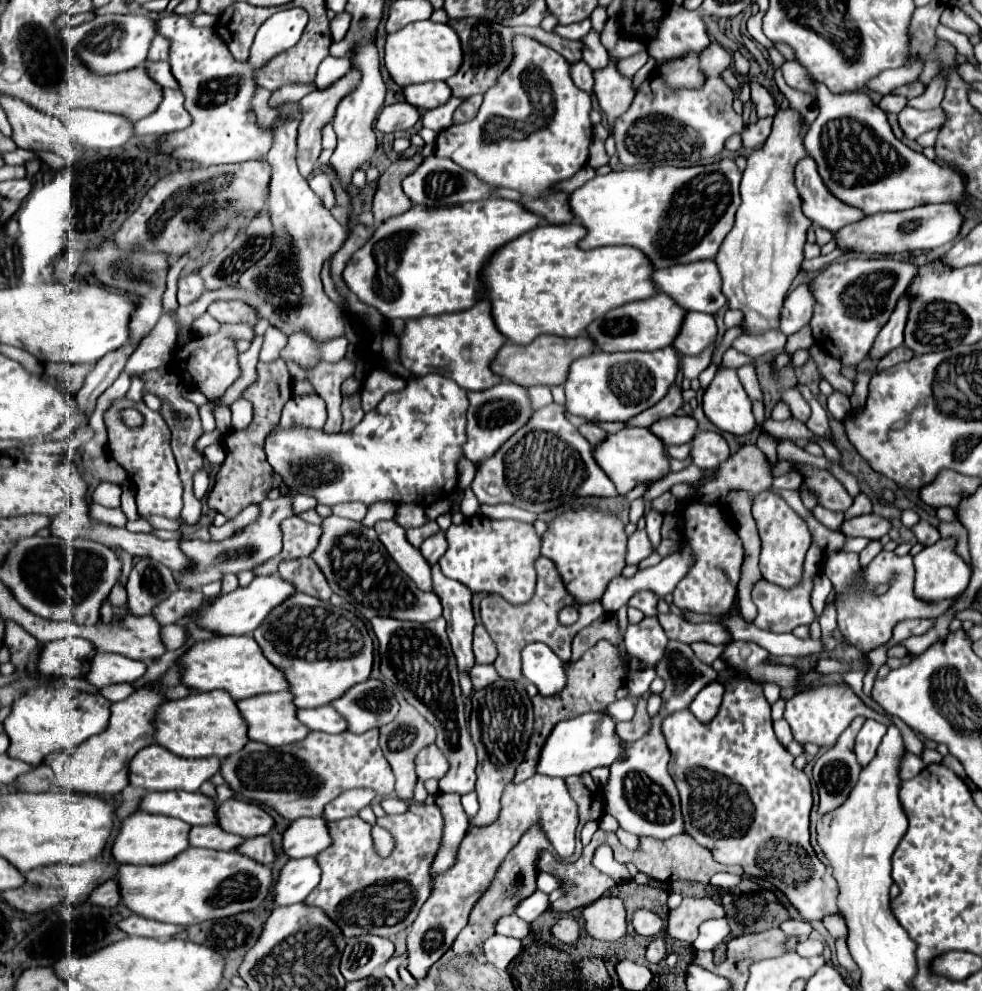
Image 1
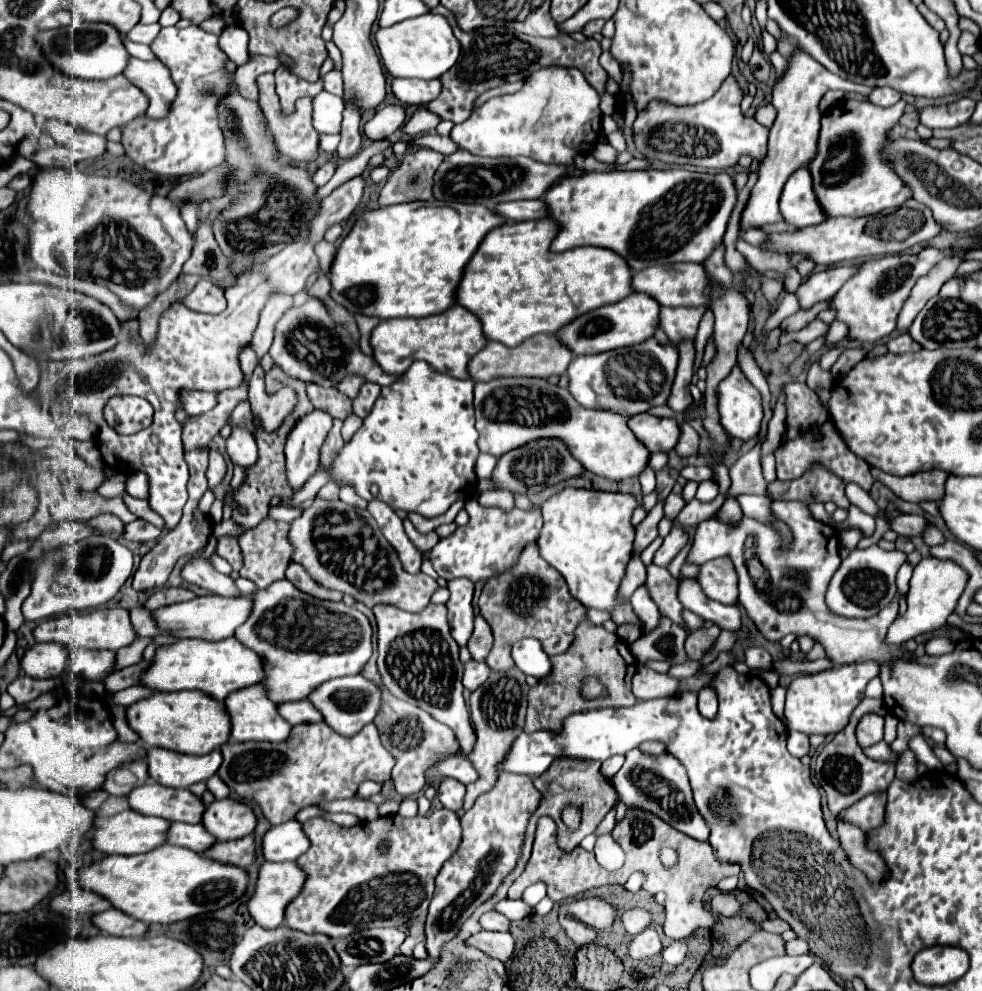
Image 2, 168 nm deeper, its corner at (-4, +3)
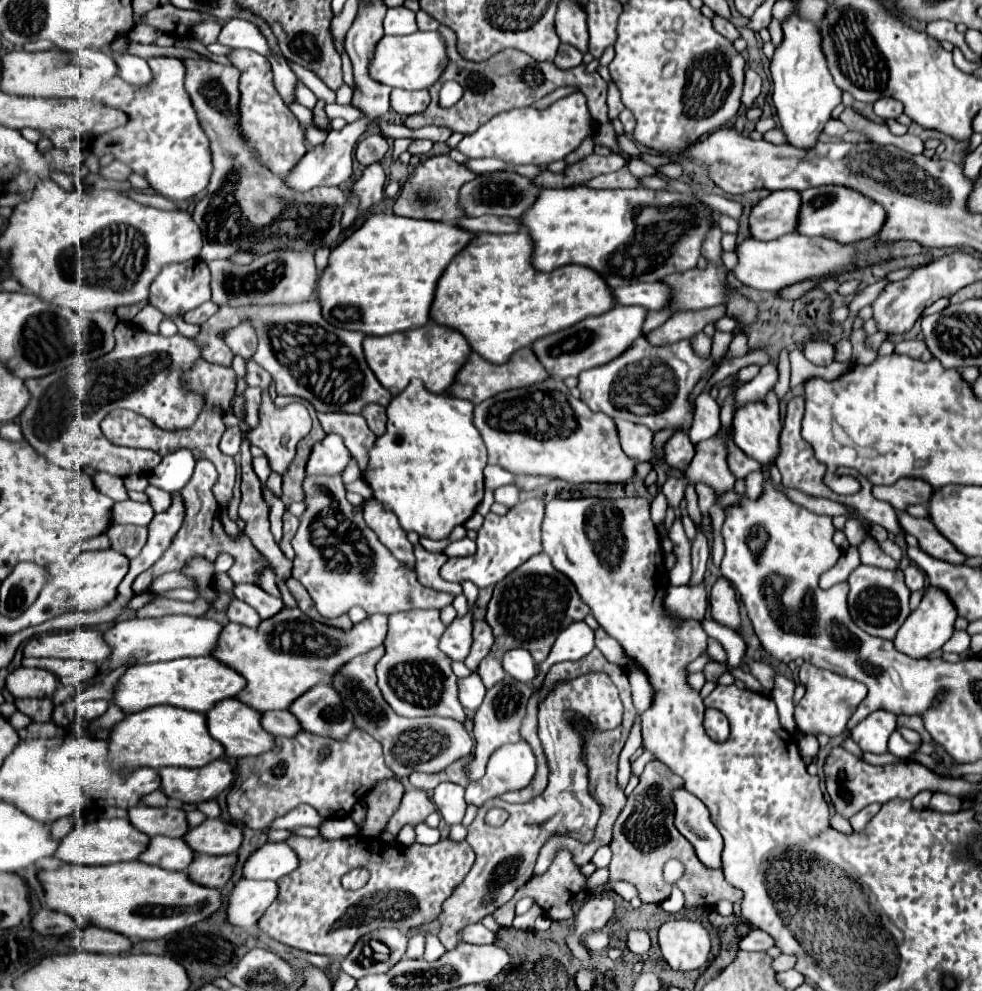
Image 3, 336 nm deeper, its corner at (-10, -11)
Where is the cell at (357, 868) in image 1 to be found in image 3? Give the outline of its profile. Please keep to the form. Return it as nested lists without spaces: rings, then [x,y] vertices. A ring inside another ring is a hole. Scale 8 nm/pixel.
[[[291,836],[287,844],[299,854],[299,866],[291,874],[279,878],[279,902],[273,902],[267,914],[259,920],[259,930],[261,934],[267,934],[269,938],[285,946],[335,958],[347,956],[353,950],[355,942],[371,930],[397,928],[401,932],[407,932],[411,928],[433,922],[441,914],[441,902],[451,896],[453,888],[459,886],[459,882],[463,882],[475,860],[475,852],[471,850],[471,846],[467,846],[465,840],[453,842],[451,838],[441,838],[433,846],[425,846],[419,842],[401,846],[397,842],[387,844],[379,838],[367,836],[349,836],[341,840]],[[355,866],[367,868],[371,872],[371,878],[361,890],[349,892],[341,886],[341,878]]]

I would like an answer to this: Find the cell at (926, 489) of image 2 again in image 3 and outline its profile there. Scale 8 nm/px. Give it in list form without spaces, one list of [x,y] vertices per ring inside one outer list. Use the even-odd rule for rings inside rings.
[[[901,478],[895,486],[873,486],[873,496],[889,502],[895,510],[907,510],[911,504],[929,504],[933,486],[919,478]]]

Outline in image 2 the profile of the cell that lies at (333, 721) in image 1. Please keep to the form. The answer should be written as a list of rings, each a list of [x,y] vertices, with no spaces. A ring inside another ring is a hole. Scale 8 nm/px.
[[[299,700],[299,702],[285,702],[277,706],[279,716],[283,716],[291,726],[295,724],[305,724],[305,722],[321,722],[321,714],[309,704],[309,700]]]

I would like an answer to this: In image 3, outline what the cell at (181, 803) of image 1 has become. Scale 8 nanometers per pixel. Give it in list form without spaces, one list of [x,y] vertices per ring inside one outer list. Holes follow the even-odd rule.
[[[137,804],[129,808],[129,820],[137,830],[143,830],[147,836],[169,836],[183,838],[189,832],[187,814],[179,806],[159,806],[151,808],[145,804]]]

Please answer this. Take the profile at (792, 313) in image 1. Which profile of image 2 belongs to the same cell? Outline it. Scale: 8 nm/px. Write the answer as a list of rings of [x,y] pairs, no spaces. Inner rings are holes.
[[[859,264],[839,266],[839,268],[829,268],[825,272],[811,274],[797,290],[801,308],[811,308],[815,302],[829,300],[831,296],[835,296],[835,292],[841,288],[841,284],[845,284],[845,280],[849,280],[849,276],[853,276],[853,272],[857,272],[857,266]]]

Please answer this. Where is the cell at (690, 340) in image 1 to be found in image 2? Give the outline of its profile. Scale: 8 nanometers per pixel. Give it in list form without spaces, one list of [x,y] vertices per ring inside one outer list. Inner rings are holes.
[[[661,308],[661,330],[673,344],[681,338],[695,338],[703,312],[701,308]]]

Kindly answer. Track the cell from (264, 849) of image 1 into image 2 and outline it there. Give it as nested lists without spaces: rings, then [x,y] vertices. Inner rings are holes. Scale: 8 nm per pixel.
[[[243,836],[231,842],[215,842],[213,848],[205,850],[203,854],[221,864],[233,864],[245,868],[255,860],[255,840],[253,836]]]

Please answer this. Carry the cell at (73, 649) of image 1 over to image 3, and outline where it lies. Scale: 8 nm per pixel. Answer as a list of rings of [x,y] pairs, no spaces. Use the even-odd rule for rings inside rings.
[[[17,668],[7,676],[7,690],[15,698],[51,698],[59,680],[43,668]]]

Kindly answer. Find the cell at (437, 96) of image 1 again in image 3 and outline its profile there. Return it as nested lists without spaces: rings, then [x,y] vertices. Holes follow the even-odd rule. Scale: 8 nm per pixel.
[[[395,88],[391,92],[391,108],[403,116],[411,116],[411,114],[421,114],[431,102],[431,96],[427,90],[419,90],[419,92],[407,92],[407,90],[399,90]]]

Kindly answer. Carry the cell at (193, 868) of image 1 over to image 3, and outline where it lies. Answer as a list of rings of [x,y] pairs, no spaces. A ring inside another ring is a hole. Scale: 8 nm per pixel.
[[[141,860],[109,866],[63,864],[59,870],[41,870],[43,902],[47,908],[67,912],[75,920],[87,918],[93,926],[115,930],[131,940],[159,940],[193,926],[223,906],[217,888],[191,882],[187,872],[165,870]]]

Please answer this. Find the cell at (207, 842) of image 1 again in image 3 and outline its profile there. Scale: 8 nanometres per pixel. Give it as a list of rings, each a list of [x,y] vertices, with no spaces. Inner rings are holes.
[[[153,838],[151,846],[147,848],[147,854],[143,854],[143,862],[147,864],[159,864],[165,870],[187,870],[193,862],[195,852],[187,846],[183,838]]]

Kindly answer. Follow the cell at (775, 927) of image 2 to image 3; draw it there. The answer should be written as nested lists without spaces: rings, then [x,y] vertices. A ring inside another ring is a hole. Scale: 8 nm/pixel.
[[[753,928],[739,944],[741,950],[767,950],[771,946],[773,946],[773,938],[757,928]]]

